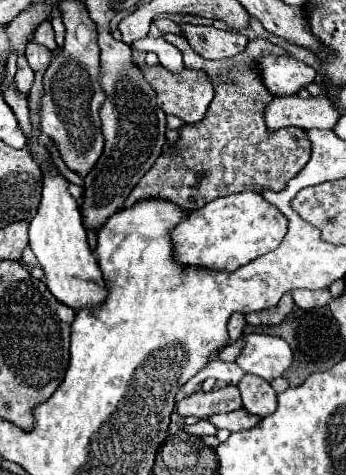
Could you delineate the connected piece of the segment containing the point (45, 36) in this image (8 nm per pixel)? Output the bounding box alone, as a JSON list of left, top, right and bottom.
[33,19,57,51]

